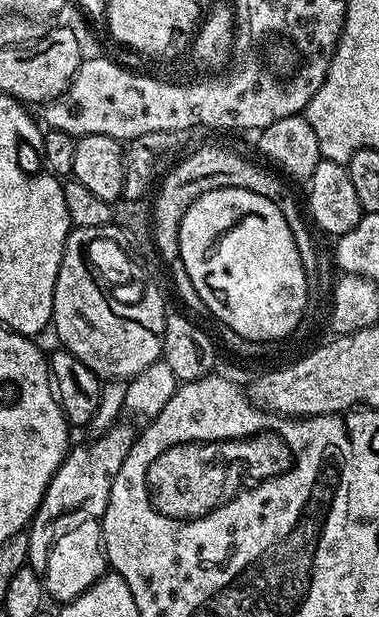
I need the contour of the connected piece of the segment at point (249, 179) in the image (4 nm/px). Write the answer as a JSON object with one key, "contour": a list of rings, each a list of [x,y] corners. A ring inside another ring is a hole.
{"contour":[[[200,146],[179,160],[166,173],[165,180],[162,181],[161,188],[157,191],[157,196],[151,199],[151,239],[156,244],[160,262],[163,265],[165,262],[165,267],[169,270],[165,271],[171,280],[172,290],[191,310],[197,311],[201,315],[207,313],[206,306],[203,305],[199,293],[195,293],[195,285],[191,285],[191,277],[187,277],[187,269],[183,269],[183,257],[179,253],[179,225],[183,221],[183,213],[187,213],[187,209],[192,205],[189,201],[189,195],[193,195],[193,187],[189,187],[189,179],[193,179],[193,163],[197,163],[197,179],[193,179],[193,183],[197,183],[197,191],[201,192],[201,194],[220,187],[234,187],[235,189],[251,189],[255,193],[270,199],[283,213],[283,217],[291,229],[291,237],[295,237],[295,245],[301,243],[299,257],[305,255],[303,269],[306,275],[310,277],[316,276],[315,273],[317,271],[317,247],[313,244],[314,232],[311,230],[302,208],[301,211],[297,208],[296,197],[289,195],[288,189],[285,188],[286,180],[284,178],[281,178],[282,180],[276,179],[275,176],[268,175],[263,168],[256,167],[251,160],[244,159],[243,156],[236,155],[235,152],[228,151],[225,147],[211,146]]]}

